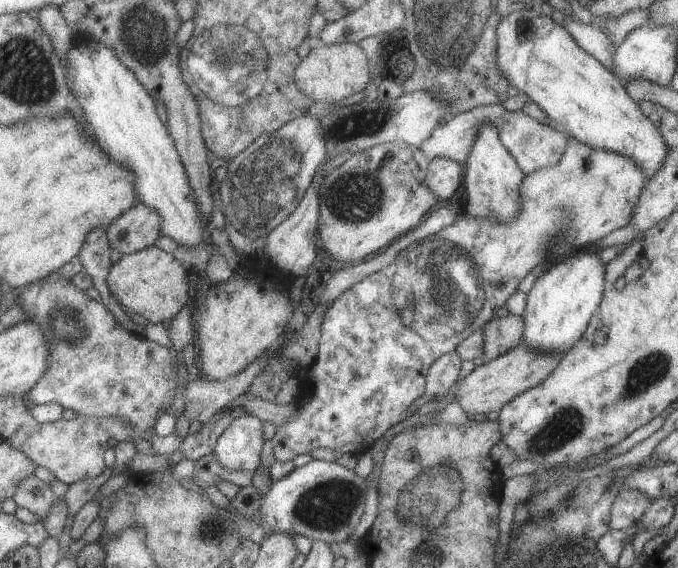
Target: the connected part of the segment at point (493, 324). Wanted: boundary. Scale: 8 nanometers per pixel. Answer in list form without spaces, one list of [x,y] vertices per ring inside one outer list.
[[[509,314],[505,317],[491,319],[482,330],[484,336],[482,357],[490,361],[515,348],[519,343],[523,342],[523,327],[524,320],[519,315]]]

